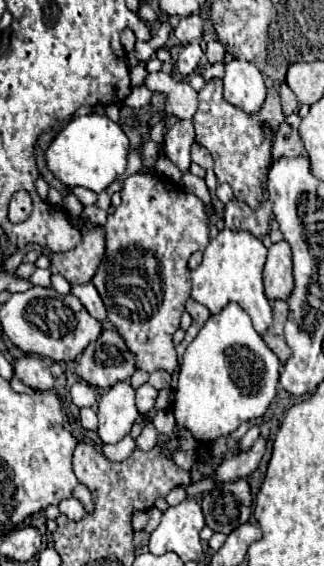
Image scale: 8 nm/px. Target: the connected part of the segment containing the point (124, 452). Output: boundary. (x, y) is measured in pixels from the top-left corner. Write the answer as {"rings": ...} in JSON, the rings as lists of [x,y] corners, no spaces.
{"rings":[[[125,435],[119,443],[115,445],[101,445],[101,451],[103,455],[109,459],[109,461],[123,461],[131,455],[131,451],[135,449],[135,441],[131,435]]]}

